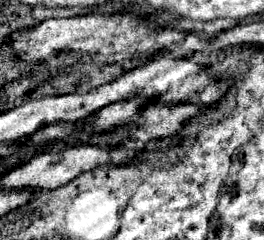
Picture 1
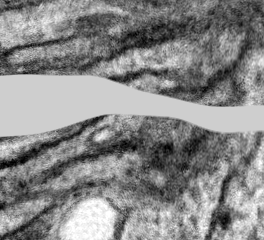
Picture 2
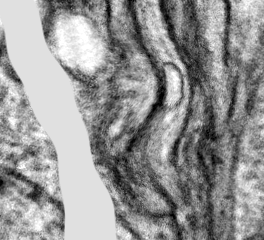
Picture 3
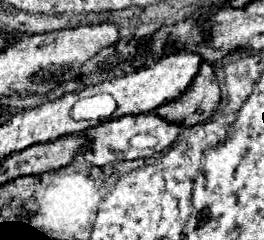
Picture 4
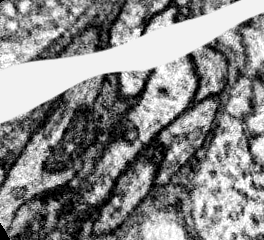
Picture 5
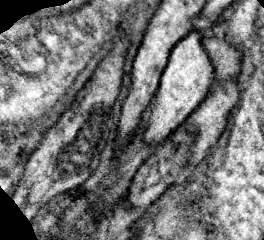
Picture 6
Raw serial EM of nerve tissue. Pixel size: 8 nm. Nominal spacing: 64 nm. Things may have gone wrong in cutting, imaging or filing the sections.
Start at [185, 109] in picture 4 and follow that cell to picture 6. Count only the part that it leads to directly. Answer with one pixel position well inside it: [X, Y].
[228, 59]

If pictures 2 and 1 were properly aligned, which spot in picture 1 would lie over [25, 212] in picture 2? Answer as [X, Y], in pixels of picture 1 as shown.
[29, 191]

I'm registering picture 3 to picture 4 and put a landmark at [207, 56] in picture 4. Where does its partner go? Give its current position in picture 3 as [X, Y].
[180, 215]

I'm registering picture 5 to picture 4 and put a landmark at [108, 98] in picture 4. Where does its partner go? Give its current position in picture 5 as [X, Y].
[130, 125]

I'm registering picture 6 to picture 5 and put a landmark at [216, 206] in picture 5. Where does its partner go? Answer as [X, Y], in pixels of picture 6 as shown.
[233, 200]

